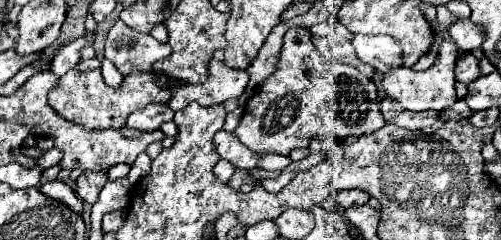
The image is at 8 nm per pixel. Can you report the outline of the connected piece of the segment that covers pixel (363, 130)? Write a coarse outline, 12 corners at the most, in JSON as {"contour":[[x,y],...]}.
{"contour":[[291,28],[237,138],[289,154],[385,124],[371,78]]}

